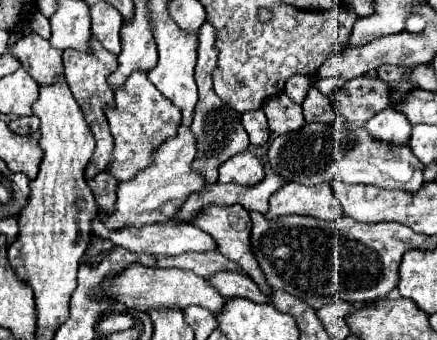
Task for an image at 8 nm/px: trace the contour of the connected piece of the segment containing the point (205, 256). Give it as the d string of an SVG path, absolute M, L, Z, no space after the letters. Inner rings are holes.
M218 251L186 253L186 255L178 255L178 257L158 257L158 265L160 267L188 269L204 279L208 279L210 275L214 275L218 271L242 271L242 269L238 269L238 265L234 265L234 261L226 259Z

